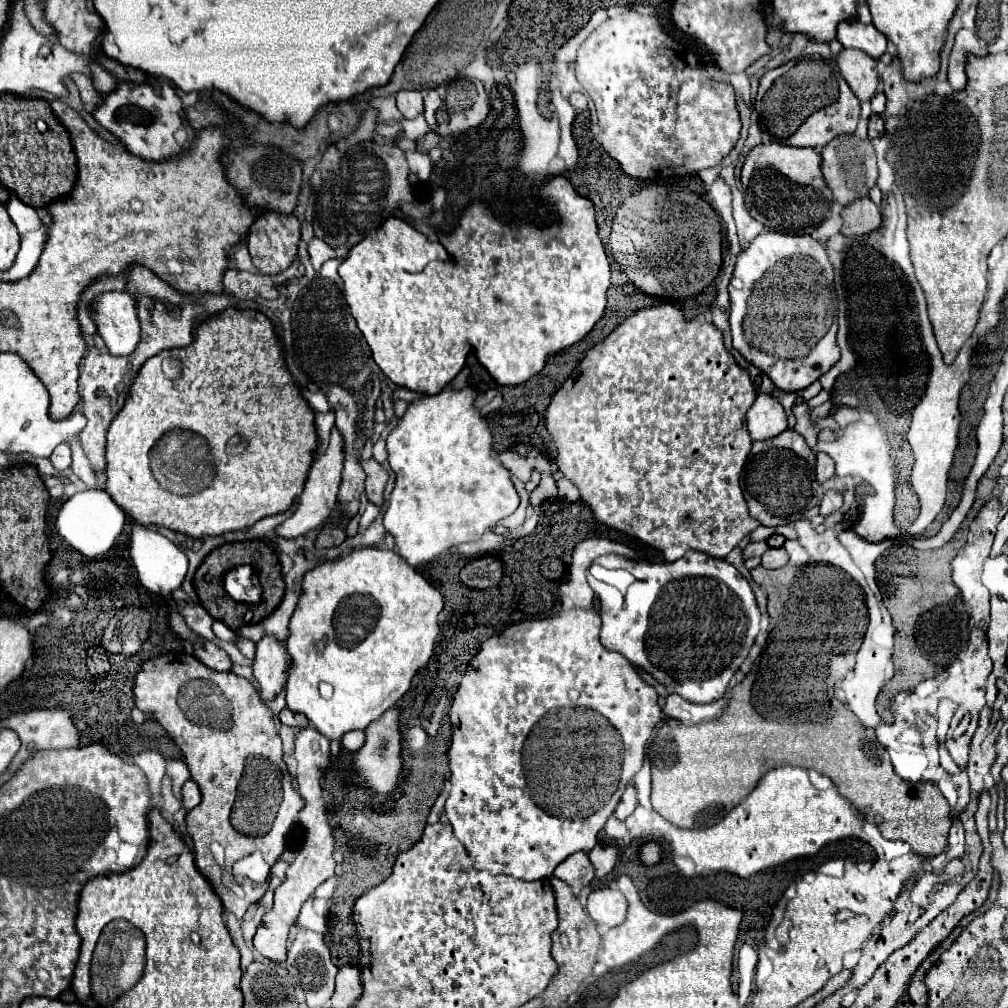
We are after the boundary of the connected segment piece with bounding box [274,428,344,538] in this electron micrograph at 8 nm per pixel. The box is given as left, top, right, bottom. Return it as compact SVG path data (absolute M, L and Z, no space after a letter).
M332 428L328 450L312 462L306 484L304 484L304 492L298 498L298 506L296 506L294 514L288 520L284 520L280 526L276 526L276 530L274 530L276 536L280 536L280 538L298 538L298 536L322 526L328 520L328 516L332 514L332 510L336 506L336 500L338 500L338 486L340 486L340 480L342 480L342 462L344 462L342 436L338 434L336 428Z

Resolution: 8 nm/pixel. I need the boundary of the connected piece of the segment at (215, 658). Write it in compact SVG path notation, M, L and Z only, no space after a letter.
M202 638L202 642L198 642L198 650L196 650L196 658L206 664L208 668L212 670L218 670L218 672L228 672L232 670L232 660L230 656L218 648L216 644L212 644L210 640Z

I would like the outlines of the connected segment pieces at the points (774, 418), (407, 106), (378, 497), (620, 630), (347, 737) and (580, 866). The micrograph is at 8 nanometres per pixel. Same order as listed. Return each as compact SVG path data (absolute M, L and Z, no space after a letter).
M770 394L756 396L746 414L746 422L752 440L772 438L786 430L786 414L782 410L782 404L776 398L770 398Z
M402 90L396 94L396 102L398 102L398 110L402 112L404 118L416 118L424 112L424 104L422 104L422 94L418 90Z
M374 458L370 460L362 460L362 468L366 472L366 498L368 502L376 504L376 506L382 506L382 492L384 492L384 486L388 482L388 472L382 464L378 464Z
M694 550L686 552L680 560L670 562L670 564L668 562L664 564L636 562L636 560L614 556L614 554L602 556L596 562L598 564L592 564L588 570L590 572L588 584L592 586L592 590L596 592L600 600L600 618L602 618L600 642L608 650L616 650L624 654L632 664L644 668L660 684L664 684L668 692L676 692L690 702L714 702L722 698L728 688L730 678L734 676L738 666L746 660L748 650L754 644L754 638L760 630L760 610L756 606L754 592L748 580L742 578L740 572L732 564L712 558L704 552L694 552Z
M353 730L346 733L341 739L342 746L348 751L355 751L364 744L364 731Z
M578 852L578 854L572 854L570 858L566 858L554 870L554 876L564 880L566 884L570 884L574 890L582 890L582 888L590 886L592 878L594 878L594 866L586 852Z

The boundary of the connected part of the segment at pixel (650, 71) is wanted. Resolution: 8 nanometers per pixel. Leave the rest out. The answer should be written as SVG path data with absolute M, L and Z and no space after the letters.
M624 8L602 22L578 50L576 78L594 100L598 112L600 131L596 140L632 178L654 180L684 176L718 166L738 140L740 118L732 86L714 84L698 64L698 58L692 52L682 50L660 28L654 14Z

